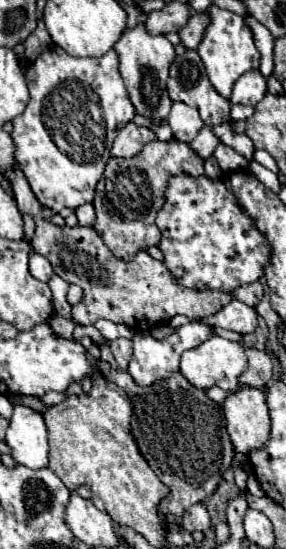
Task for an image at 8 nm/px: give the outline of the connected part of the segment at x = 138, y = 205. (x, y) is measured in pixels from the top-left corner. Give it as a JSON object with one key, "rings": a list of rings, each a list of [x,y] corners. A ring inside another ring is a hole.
{"rings":[[[169,139],[151,141],[135,157],[107,161],[105,173],[95,191],[95,225],[105,245],[117,259],[131,259],[137,251],[145,251],[161,241],[155,217],[165,203],[165,187],[173,175],[203,175],[203,159],[189,147],[189,143]]]}

